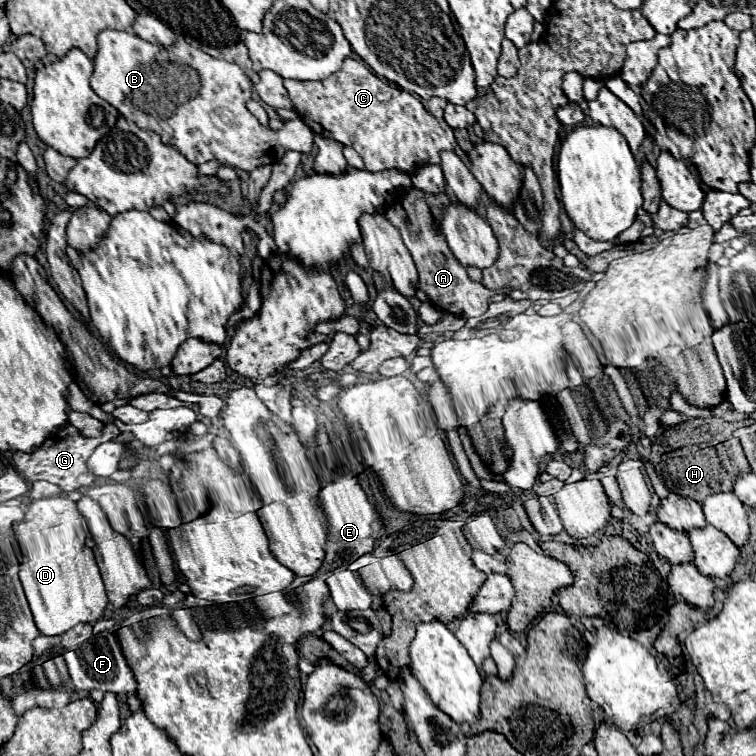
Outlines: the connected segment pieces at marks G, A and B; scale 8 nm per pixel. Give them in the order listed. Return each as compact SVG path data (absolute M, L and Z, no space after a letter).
M105 422L105 424L103 424L103 432L101 432L101 436L97 436L97 438L87 438L87 436L83 436L73 424L67 424L65 428L61 428L61 430L57 430L55 434L51 434L51 436L43 442L43 446L39 446L37 450L33 450L33 452L15 452L15 454L13 454L13 462L15 462L17 472L19 472L23 478L27 478L29 482L47 480L47 482L57 484L65 494L69 494L69 492L73 492L73 490L89 488L89 486L97 480L97 476L95 476L95 474L91 472L91 468L87 466L87 460L89 460L89 456L93 454L93 450L95 450L99 444L103 444L103 442L107 442L107 440L113 440L113 438L117 438L117 436L119 436L119 430L117 430L117 426L111 424L111 422Z
M409 188L409 192L401 192L397 194L397 200L391 208L387 208L385 216L389 218L389 222L401 232L401 238L407 246L407 250L411 252L417 270L419 270L419 288L423 292L427 292L427 296L431 298L431 302L451 314L463 316L463 318L471 318L471 316L481 316L487 310L489 298L495 296L495 290L485 288L481 282L475 282L467 276L465 268L457 262L457 258L451 254L443 234L435 232L431 226L431 218L441 220L443 216L443 208L449 204L447 194L439 194L439 196L429 196L417 188Z
M103 30L97 36L97 42L99 50L95 56L95 72L91 76L91 88L97 92L97 96L113 104L121 116L133 120L139 128L159 134L163 144L175 148L197 166L217 160L223 166L251 172L263 164L263 158L265 164L275 164L287 150L309 152L313 148L313 132L301 118L285 122L281 130L271 130L247 110L245 100L251 98L251 80L237 64L211 58L201 48L187 44L183 38L165 48L151 44L133 32Z

